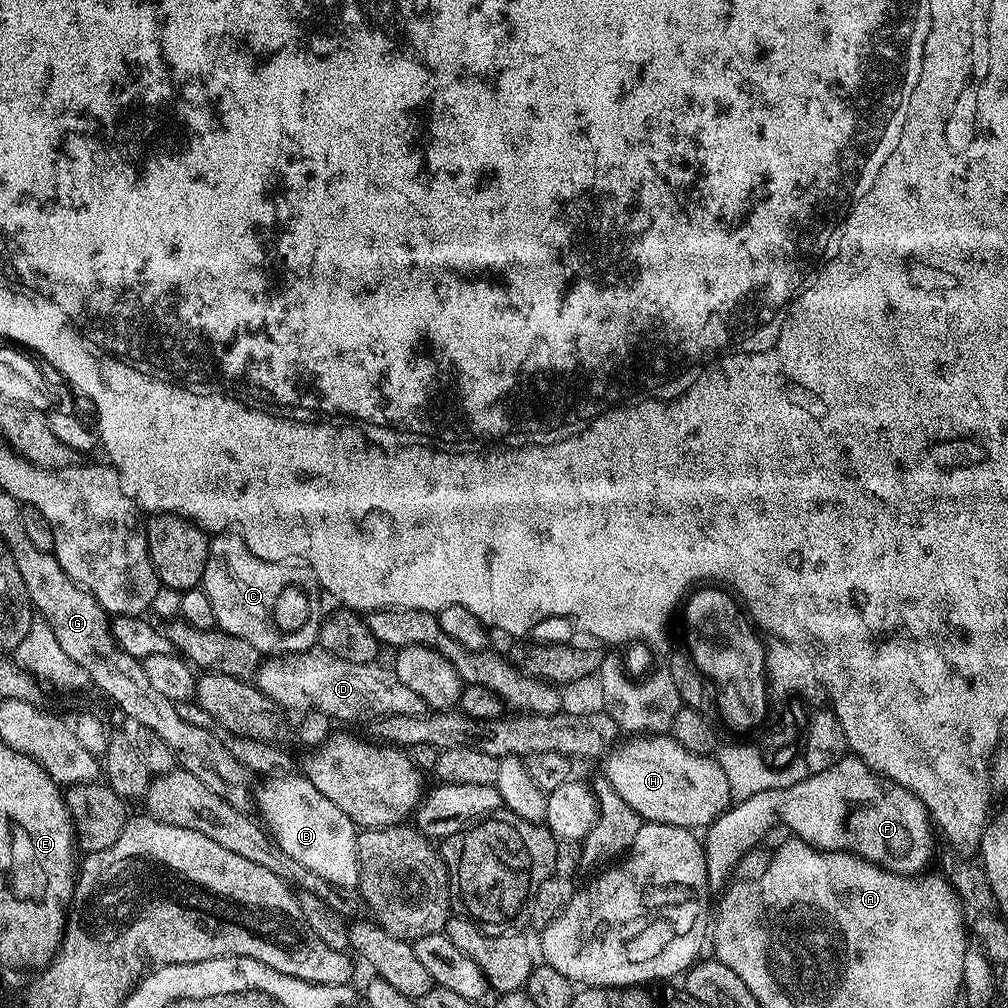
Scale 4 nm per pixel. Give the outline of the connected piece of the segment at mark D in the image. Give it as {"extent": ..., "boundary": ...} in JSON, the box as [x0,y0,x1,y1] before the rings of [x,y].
{"extent":[258,646,429,722],"boundary":[[[317,646],[306,652],[276,654],[267,659],[258,676],[258,687],[289,713],[321,712],[336,722],[360,720],[367,712],[377,718],[398,714],[423,716],[429,711],[428,704],[398,679],[396,671],[383,668],[382,664],[346,662],[346,658],[338,658]]]}

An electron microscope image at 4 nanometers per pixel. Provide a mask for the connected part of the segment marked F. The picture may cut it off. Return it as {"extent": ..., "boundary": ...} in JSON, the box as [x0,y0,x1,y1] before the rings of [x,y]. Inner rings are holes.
{"extent":[702,754,934,893],"boundary":[[[849,754],[830,770],[813,772],[794,786],[762,790],[758,794],[737,799],[713,824],[709,824],[702,836],[709,893],[723,893],[730,883],[730,874],[736,871],[736,863],[751,848],[763,845],[766,833],[779,824],[790,826],[792,835],[797,840],[804,840],[825,852],[854,852],[864,860],[891,872],[910,874],[919,871],[932,856],[934,825],[921,800],[894,781],[877,776],[866,766],[866,762]]]}

